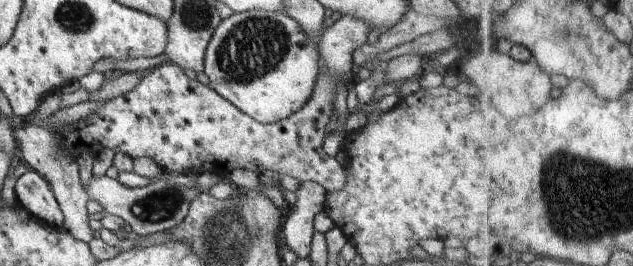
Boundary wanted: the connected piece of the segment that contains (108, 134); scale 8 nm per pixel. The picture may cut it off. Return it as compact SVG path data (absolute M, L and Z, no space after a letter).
M341 16L331 28L326 28L319 40L318 62L321 62L321 67L310 99L301 111L277 123L263 124L254 120L251 116L240 112L239 108L236 108L231 102L219 96L215 90L201 84L197 79L189 78L183 68L168 63L147 71L135 84L135 88L107 101L105 105L89 113L84 120L67 124L61 130L50 128L49 134L55 138L57 154L67 154L74 159L77 159L84 151L96 159L101 151L111 150L114 153L121 152L133 160L151 158L163 171L169 173L212 173L228 178L237 169L255 173L271 171L278 175L294 177L299 183L318 182L327 193L333 194L343 190L343 186L347 182L347 174L345 174L344 167L334 157L328 156L324 152L322 143L325 141L327 126L334 109L335 92L337 92L339 84L344 83L343 78L356 71L353 52L359 46L367 43L371 32L369 24L365 24L363 20L359 20L355 16Z

